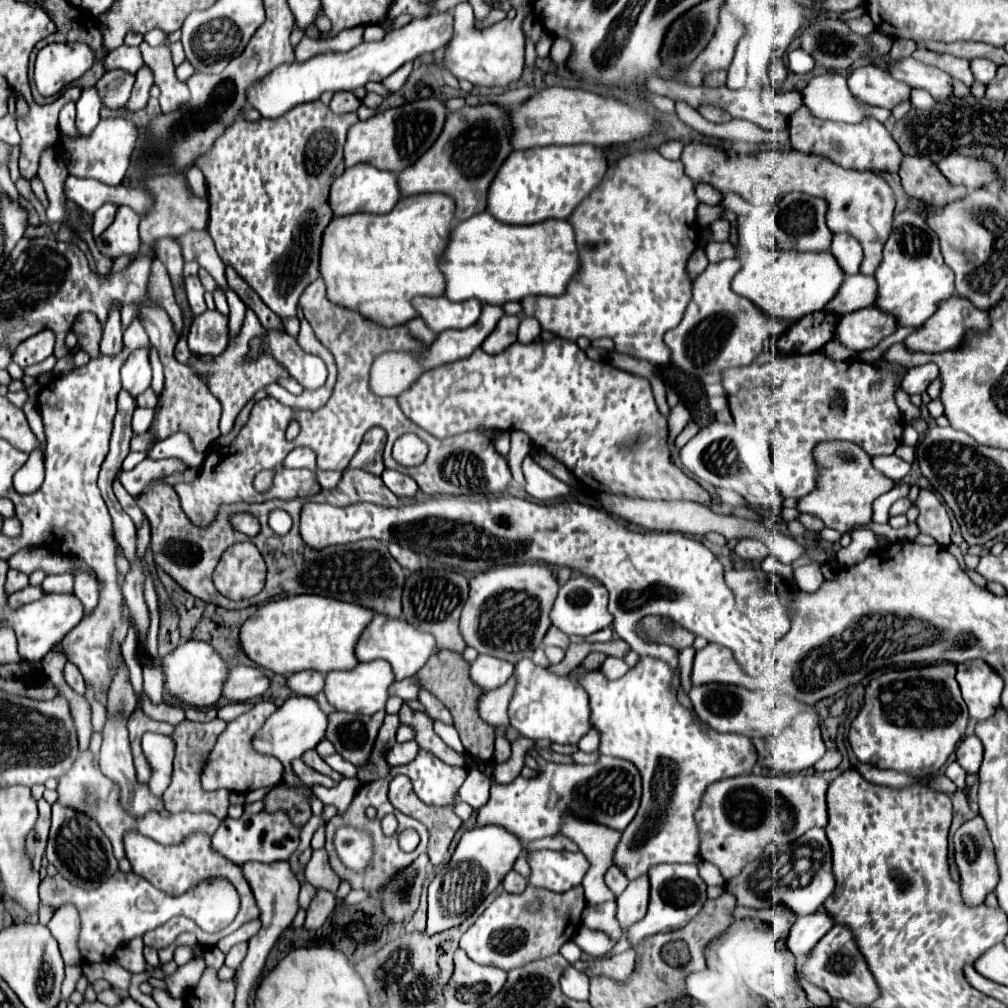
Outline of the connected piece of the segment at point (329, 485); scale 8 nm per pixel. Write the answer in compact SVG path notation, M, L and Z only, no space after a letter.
M322 471L322 473L318 475L320 485L326 487L326 489L334 489L334 487L340 483L340 477L342 477L342 473L334 473L334 471Z

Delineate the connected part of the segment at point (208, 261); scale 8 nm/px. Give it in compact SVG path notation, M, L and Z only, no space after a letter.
M190 229L182 237L176 239L182 247L184 261L196 261L200 263L210 275L214 275L216 281L226 281L224 277L224 263L214 247L214 241L210 239L208 231L194 231Z

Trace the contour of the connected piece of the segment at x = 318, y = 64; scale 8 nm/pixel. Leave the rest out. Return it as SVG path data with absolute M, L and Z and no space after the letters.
M432 11L430 15L422 19L412 19L406 27L394 29L386 33L382 41L376 43L360 43L348 53L322 53L306 63L292 63L292 65L280 65L274 73L270 73L266 79L256 83L248 91L248 101L252 107L256 107L262 117L276 119L284 115L288 109L306 103L316 101L326 91L354 91L358 87L364 87L370 81L382 81L388 75L392 75L396 69L400 69L404 63L418 59L424 53L434 53L450 43L454 35L454 15L450 11L440 13Z

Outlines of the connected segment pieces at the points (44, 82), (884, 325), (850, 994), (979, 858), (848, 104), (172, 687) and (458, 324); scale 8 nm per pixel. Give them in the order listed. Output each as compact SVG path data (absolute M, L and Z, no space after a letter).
M52 43L38 51L34 83L40 95L50 97L76 81L94 63L94 53L82 43Z
M872 305L842 315L834 337L852 351L864 351L876 347L896 329L898 325L894 325L892 315L886 315L884 311L878 311L878 307Z
M834 925L828 935L814 947L810 959L804 963L804 975L832 997L832 1003L838 999L846 999L852 1005L870 1005L878 999L878 985L866 967L866 959L862 959L858 945L854 943L854 935L848 927Z
M982 815L962 823L962 827L954 835L954 857L960 869L962 879L962 895L968 905L980 905L988 891L998 885L998 863L994 863L994 845L990 841L990 833L986 831L986 823Z
M824 73L804 87L802 103L818 119L860 123L862 119L888 119L890 111L868 103L862 103L854 93L850 93L848 81L840 73Z
M186 641L182 647L160 659L162 671L164 671L164 687L172 693L178 695L178 699L186 705L194 707L212 707L222 699L222 687L226 683L226 675L230 673L230 665L214 651L214 647L206 641Z
M414 297L414 309L436 333L446 329L470 327L472 323L478 321L482 305L484 303L478 299L454 303L448 297Z

